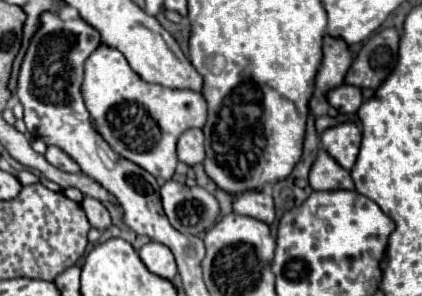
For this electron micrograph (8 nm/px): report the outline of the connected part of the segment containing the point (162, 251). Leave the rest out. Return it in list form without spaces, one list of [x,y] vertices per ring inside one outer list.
[[[157,241],[145,243],[145,245],[141,247],[141,251],[139,251],[139,257],[141,257],[141,261],[145,263],[145,267],[147,267],[151,273],[159,275],[159,277],[173,279],[175,273],[177,273],[177,265],[175,265],[173,253],[171,253],[165,245],[161,245],[161,243],[157,243]]]

